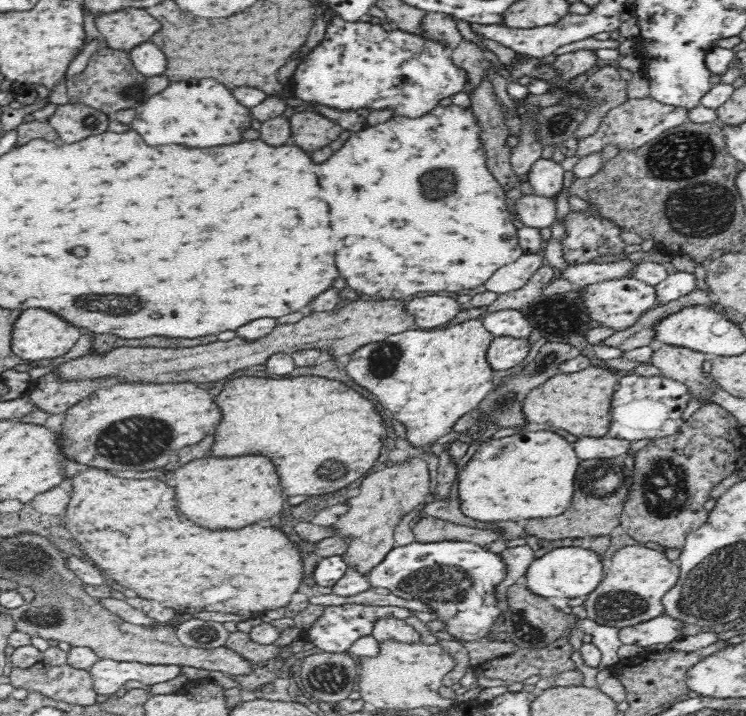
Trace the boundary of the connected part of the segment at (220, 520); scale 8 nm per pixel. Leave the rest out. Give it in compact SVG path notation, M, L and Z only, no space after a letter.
M211 455L196 459L195 462L182 465L174 472L174 486L178 498L178 510L196 526L204 526L208 530L238 530L262 520L270 520L284 506L286 496L280 488L280 478L274 472L274 466L268 458L262 456L244 456L244 458L216 458Z

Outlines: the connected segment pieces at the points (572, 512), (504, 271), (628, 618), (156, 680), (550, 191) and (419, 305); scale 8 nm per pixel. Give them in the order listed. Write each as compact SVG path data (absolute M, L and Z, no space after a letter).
M620 488L616 494L608 496L608 498L590 498L590 496L572 497L571 505L564 514L556 516L556 518L538 518L538 520L530 520L525 528L525 533L532 535L532 538L540 540L562 540L562 538L588 538L615 535L619 532L619 520L623 516L623 506L625 503L626 488Z
M526 252L516 262L499 268L483 284L481 290L490 291L500 296L524 288L528 284L528 280L534 276L534 272L545 263L543 257L540 252Z
M641 544L622 547L612 555L604 580L585 598L585 618L620 629L656 618L665 612L662 598L676 586L680 573L678 563L666 559L659 547Z
M99 658L88 672L95 693L110 698L119 693L128 681L138 681L146 686L169 682L181 675L181 666L154 666Z
M539 158L533 165L532 168L526 173L527 181L530 186L532 186L532 195L542 197L542 199L548 199L550 201L556 202L556 204L562 206L558 202L558 198L562 196L564 188L564 169L560 167L560 162L551 161L549 159Z
M445 293L424 295L413 298L407 304L410 316L417 320L417 327L422 330L432 330L444 327L444 324L456 318L463 310L455 296Z

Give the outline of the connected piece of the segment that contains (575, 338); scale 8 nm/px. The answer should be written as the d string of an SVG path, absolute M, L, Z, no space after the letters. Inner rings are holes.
M581 287L566 294L556 294L556 296L541 295L527 306L520 309L528 322L535 330L538 330L547 342L566 343L578 348L584 348L588 341L584 339L584 333L590 328L599 327L600 323L591 320L583 302L581 302Z

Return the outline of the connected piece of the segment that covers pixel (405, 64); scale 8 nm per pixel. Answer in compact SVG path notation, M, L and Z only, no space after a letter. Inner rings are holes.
M330 10L329 23L322 42L312 48L306 58L298 64L292 74L292 103L305 103L308 106L325 106L342 112L352 110L390 110L391 116L396 118L420 118L428 114L432 108L439 106L440 100L451 98L461 92L467 83L463 70L446 58L444 47L434 39L410 34L393 27L390 31L382 28L380 24L370 21L347 21Z

